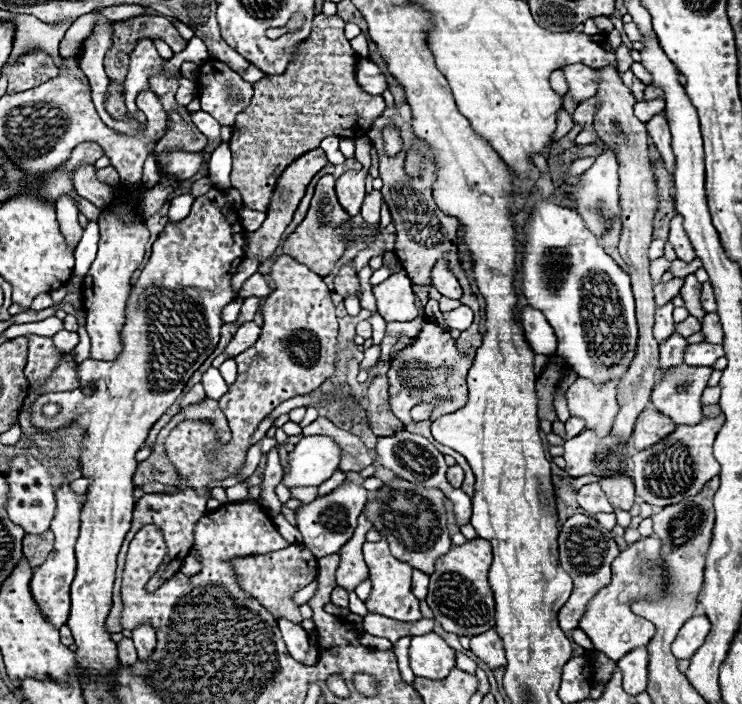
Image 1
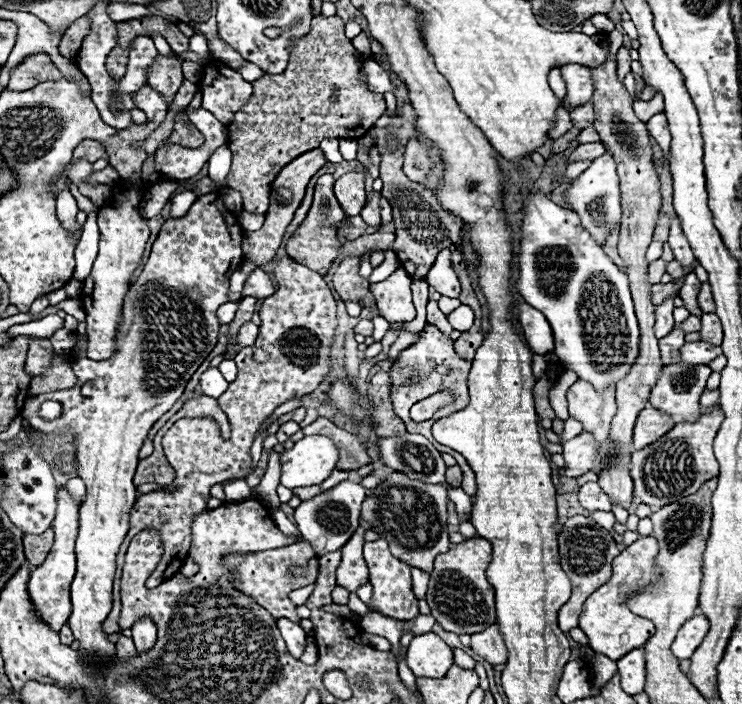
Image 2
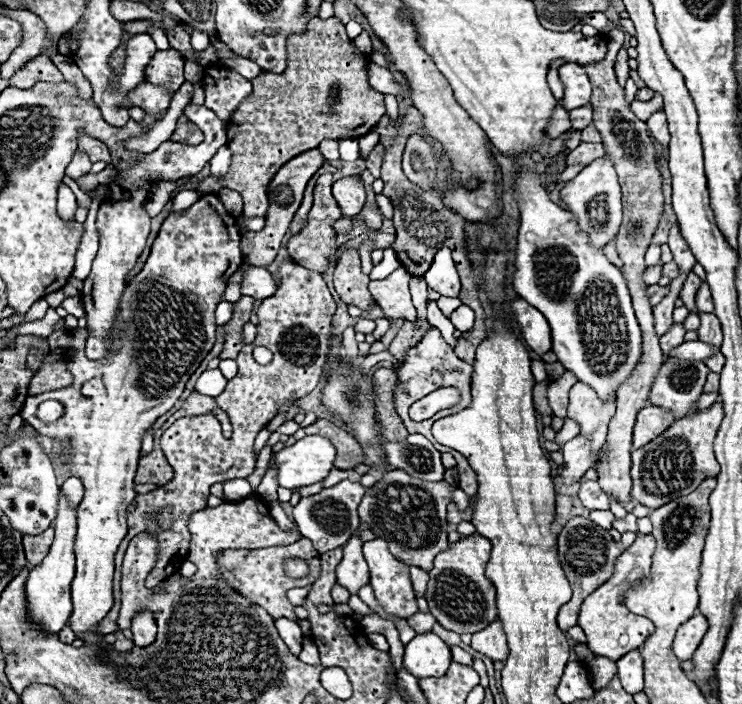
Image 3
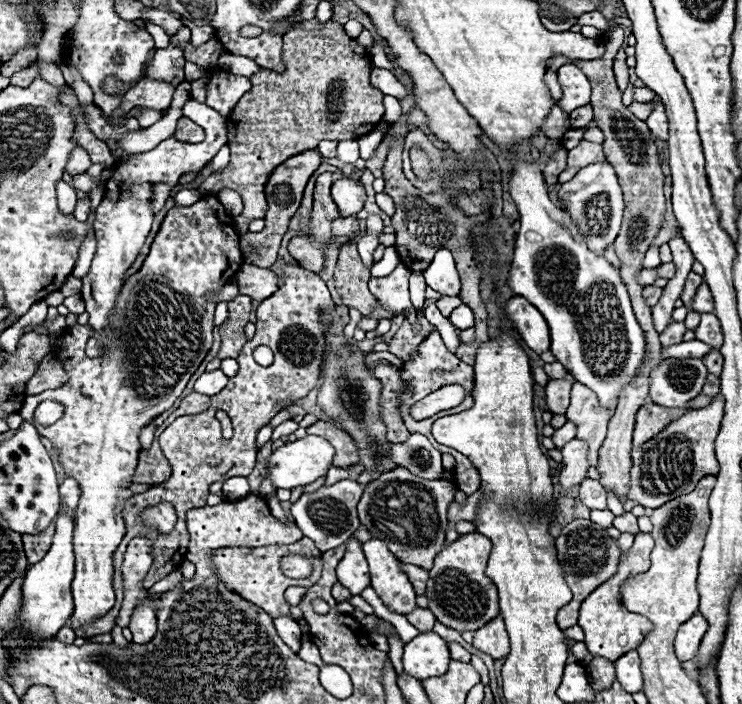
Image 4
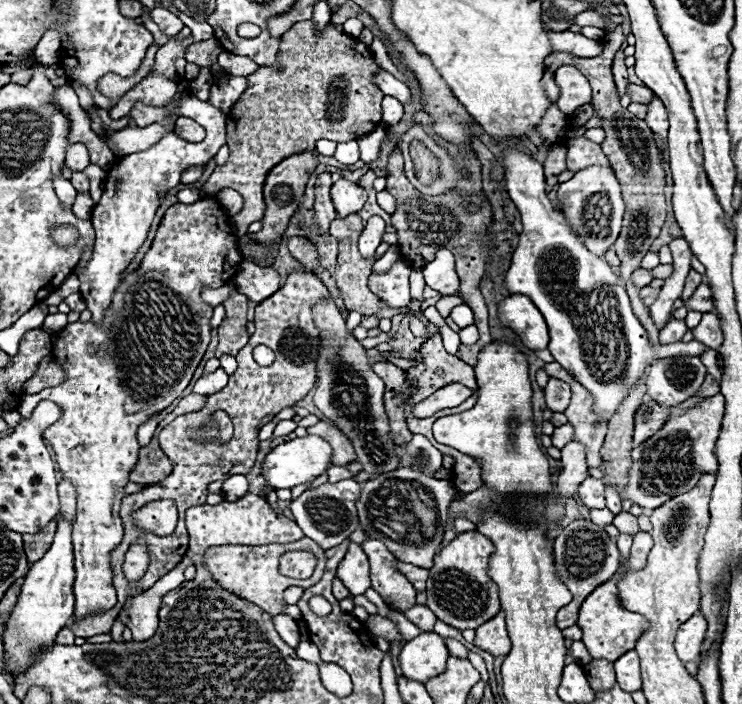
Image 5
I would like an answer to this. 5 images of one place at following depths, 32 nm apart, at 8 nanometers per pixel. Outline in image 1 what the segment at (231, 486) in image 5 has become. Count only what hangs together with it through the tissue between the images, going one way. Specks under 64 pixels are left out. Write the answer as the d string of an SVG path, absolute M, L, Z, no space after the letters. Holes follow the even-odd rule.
M240 482L240 484L232 486L232 488L226 488L226 494L228 494L228 500L230 502L242 502L248 496L248 488L244 488L242 482Z

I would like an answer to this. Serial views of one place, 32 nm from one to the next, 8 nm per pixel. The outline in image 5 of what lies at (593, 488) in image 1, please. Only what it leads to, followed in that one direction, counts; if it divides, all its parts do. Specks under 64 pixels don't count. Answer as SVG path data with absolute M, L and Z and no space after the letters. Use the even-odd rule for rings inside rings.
M586 478L578 488L578 496L588 508L606 508L604 484L596 478Z

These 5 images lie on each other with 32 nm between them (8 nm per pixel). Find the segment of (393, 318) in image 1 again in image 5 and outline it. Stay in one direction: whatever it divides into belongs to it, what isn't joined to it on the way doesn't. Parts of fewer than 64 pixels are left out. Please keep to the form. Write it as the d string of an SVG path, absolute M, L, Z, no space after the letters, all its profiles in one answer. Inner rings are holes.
M400 260L386 274L372 274L368 280L370 290L390 308L408 308L410 306L410 290L408 290L410 266Z

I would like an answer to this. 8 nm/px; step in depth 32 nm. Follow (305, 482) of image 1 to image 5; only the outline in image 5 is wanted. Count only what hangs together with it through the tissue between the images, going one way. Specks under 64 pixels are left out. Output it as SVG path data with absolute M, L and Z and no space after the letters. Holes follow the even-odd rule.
M306 436L306 438L296 438L290 442L284 442L276 446L264 460L264 472L262 476L274 486L274 488L294 488L298 484L306 484L316 480L320 474L326 472L330 466L332 458L332 446L320 438L320 436Z

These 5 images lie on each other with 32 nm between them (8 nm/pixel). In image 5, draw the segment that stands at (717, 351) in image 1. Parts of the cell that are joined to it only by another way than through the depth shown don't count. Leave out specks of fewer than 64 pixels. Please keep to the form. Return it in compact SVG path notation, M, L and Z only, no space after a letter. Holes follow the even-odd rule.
M516 148L504 150L504 164L508 194L522 216L522 232L512 256L512 266L504 278L504 286L512 294L528 296L542 312L550 328L548 350L554 360L560 362L576 382L592 392L596 400L594 410L610 420L628 388L636 384L652 358L682 354L702 356L708 346L690 340L674 342L672 346L660 344L654 348L630 308L626 288L620 284L616 270L602 256L594 256L586 250L568 218L548 200L542 166ZM594 288L596 298L590 298Z

